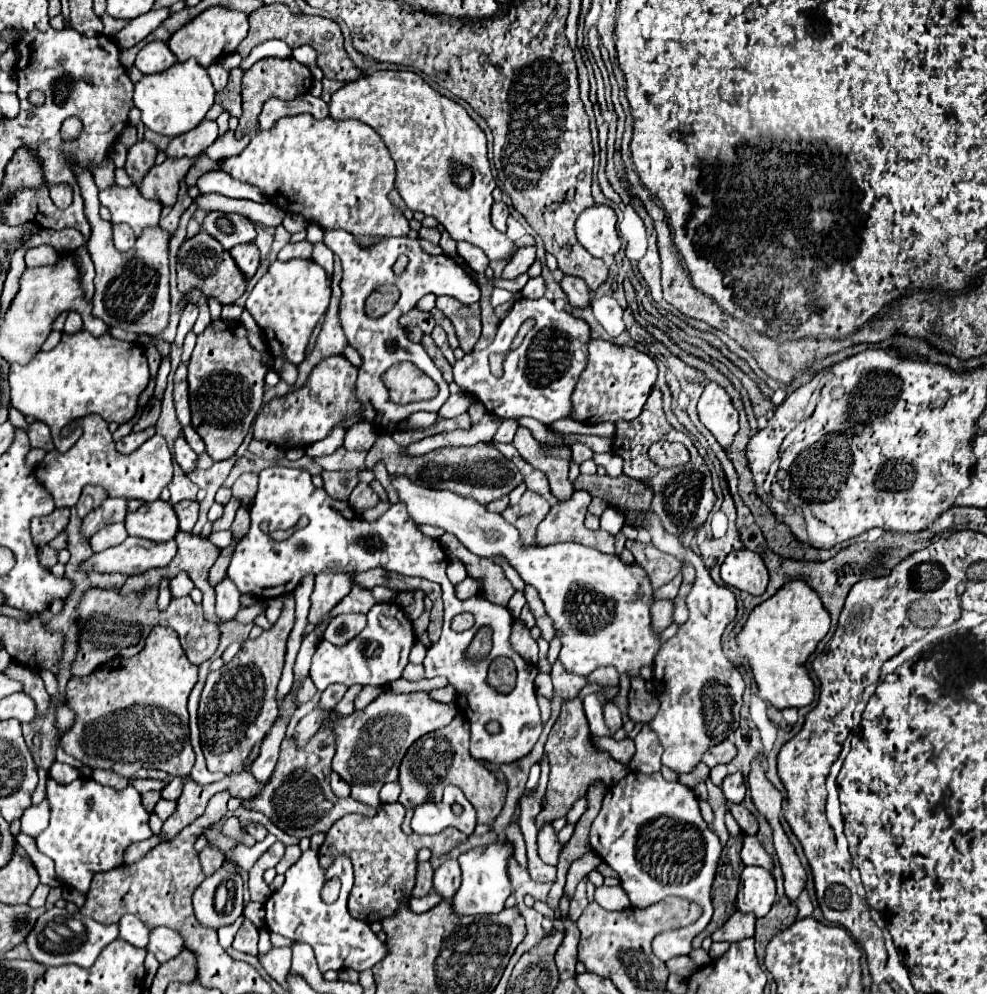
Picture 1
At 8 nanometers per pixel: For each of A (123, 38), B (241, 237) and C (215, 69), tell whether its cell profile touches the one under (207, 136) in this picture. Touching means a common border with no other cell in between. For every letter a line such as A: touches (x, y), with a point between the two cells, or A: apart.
A: apart
B: apart
C: apart

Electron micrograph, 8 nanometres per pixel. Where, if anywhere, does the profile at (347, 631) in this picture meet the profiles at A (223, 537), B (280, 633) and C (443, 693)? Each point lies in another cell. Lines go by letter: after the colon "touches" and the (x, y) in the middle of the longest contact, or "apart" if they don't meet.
A: apart
B: apart
C: apart

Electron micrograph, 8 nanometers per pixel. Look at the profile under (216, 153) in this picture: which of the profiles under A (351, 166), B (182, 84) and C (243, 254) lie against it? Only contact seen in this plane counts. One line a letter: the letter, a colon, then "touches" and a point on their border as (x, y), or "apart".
A: touches (239, 153)
B: apart
C: apart

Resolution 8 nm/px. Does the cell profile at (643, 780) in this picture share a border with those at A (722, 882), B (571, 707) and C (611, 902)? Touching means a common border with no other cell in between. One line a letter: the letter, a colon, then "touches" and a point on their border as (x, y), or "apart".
A: touches (711, 899)
B: touches (620, 780)
C: touches (626, 894)

